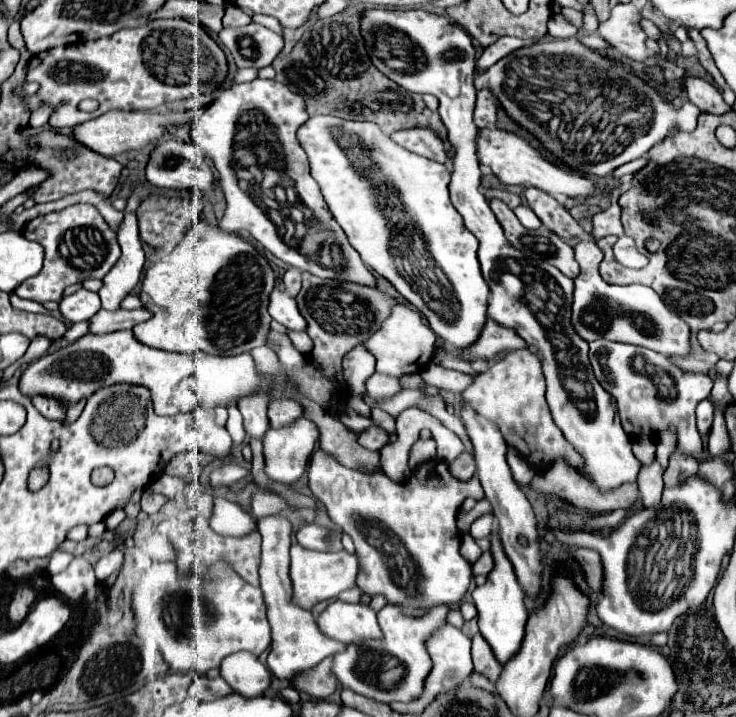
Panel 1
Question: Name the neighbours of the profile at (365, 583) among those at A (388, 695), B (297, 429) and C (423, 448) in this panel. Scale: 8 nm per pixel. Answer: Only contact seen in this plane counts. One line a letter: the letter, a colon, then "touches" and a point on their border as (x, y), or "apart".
A: touches (421, 615)
B: touches (309, 459)
C: touches (424, 463)

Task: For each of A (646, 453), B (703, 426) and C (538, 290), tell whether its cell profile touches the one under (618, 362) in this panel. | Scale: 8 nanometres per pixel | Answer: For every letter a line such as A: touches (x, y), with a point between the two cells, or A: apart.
A: touches (643, 434)
B: touches (695, 416)
C: touches (607, 392)

